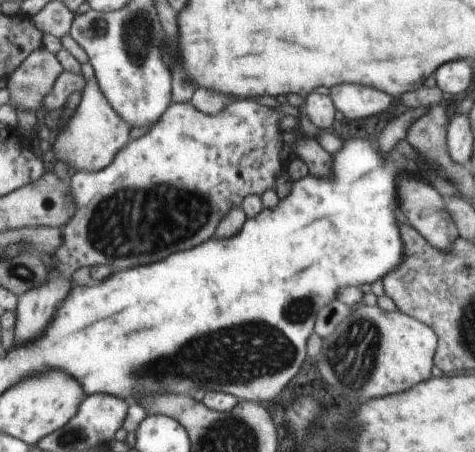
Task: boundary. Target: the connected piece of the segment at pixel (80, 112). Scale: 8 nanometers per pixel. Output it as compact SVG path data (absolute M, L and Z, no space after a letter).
M91 63L81 64L80 68L85 80L80 102L65 127L51 140L56 160L67 165L69 175L78 171L96 172L106 168L128 142L128 133L131 130L101 93Z

